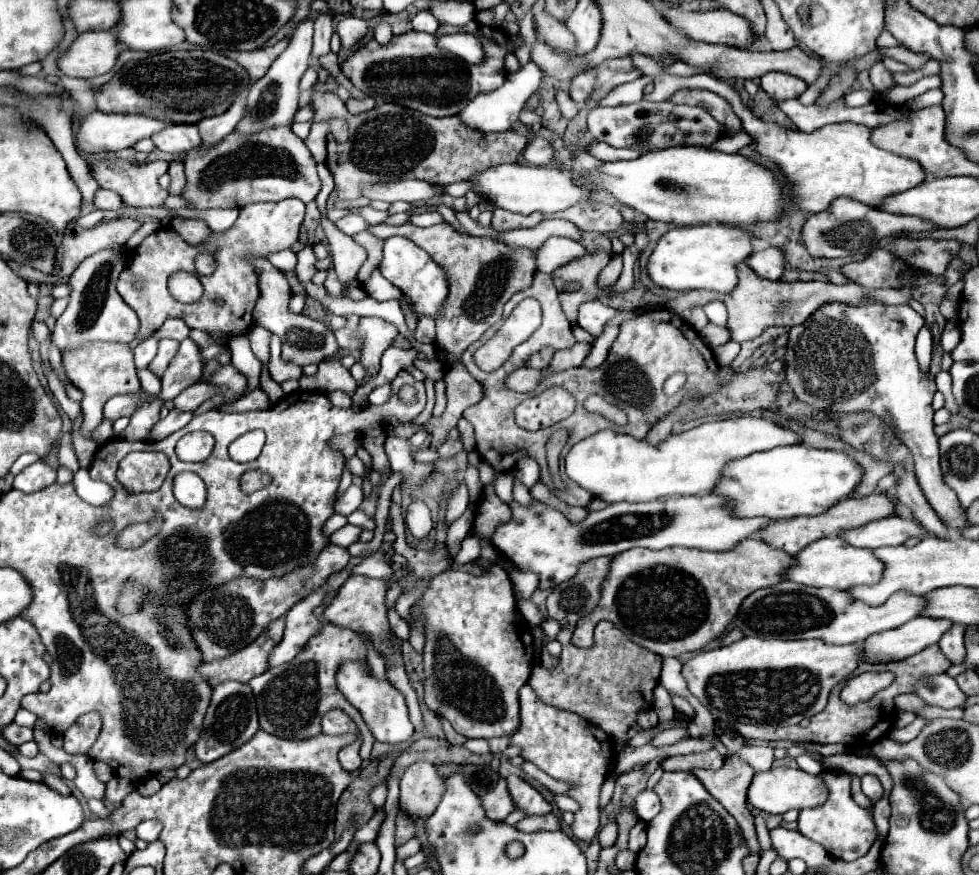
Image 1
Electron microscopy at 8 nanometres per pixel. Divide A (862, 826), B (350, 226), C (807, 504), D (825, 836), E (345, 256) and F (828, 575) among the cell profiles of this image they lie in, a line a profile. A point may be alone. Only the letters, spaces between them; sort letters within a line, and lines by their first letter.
A D
B
C
E
F

